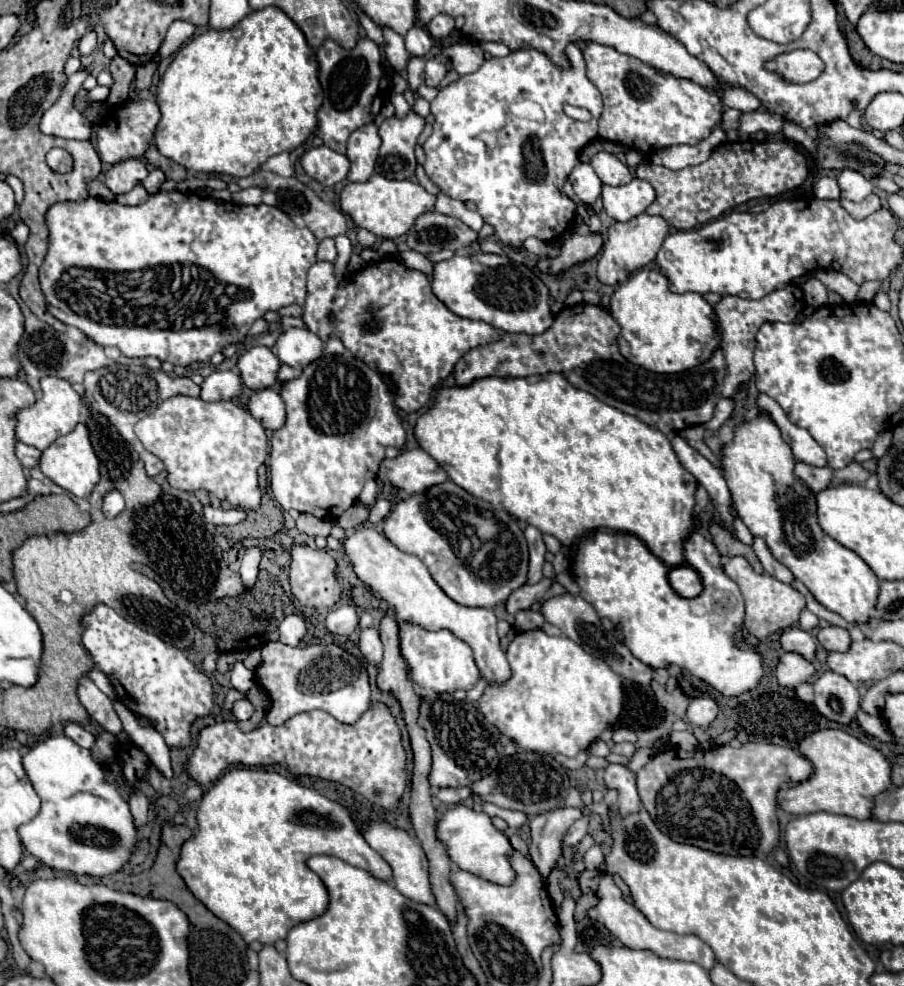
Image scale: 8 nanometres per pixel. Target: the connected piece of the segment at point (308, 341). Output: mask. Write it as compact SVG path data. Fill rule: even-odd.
M299 327L285 329L273 347L277 359L293 369L307 367L311 361L321 357L321 349L323 341L309 329Z

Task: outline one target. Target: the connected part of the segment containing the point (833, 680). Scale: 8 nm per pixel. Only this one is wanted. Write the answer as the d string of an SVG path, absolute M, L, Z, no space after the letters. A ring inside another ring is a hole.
M825 671L813 683L815 687L815 707L821 715L835 723L849 723L859 709L857 685L847 681L847 677Z

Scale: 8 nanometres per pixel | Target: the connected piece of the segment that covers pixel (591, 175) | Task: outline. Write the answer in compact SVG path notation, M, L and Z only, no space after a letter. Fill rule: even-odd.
M577 163L569 175L569 183L573 185L577 197L589 205L593 205L601 195L601 179L589 163Z

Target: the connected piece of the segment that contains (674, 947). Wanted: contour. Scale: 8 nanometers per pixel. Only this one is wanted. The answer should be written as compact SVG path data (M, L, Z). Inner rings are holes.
M601 875L599 887L597 887L597 899L599 899L599 903L587 911L587 917L597 921L597 923L601 923L613 937L621 939L621 943L625 947L631 947L631 949L651 949L659 957L693 961L693 963L699 963L705 969L711 969L715 965L715 953L711 951L709 945L703 945L703 941L699 937L695 937L695 935L679 935L679 933L663 931L663 929L657 929L655 925L651 925L647 921L647 917L639 909L635 909L633 903L629 903L623 897L621 889L615 885L611 875Z

